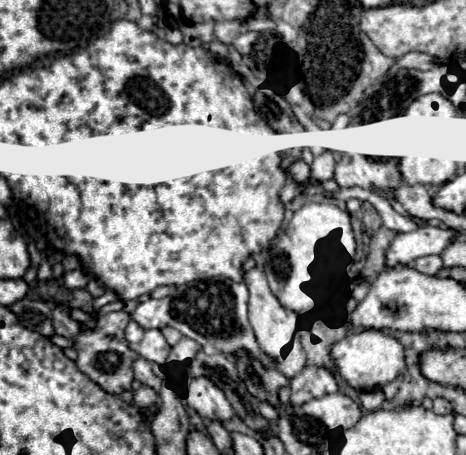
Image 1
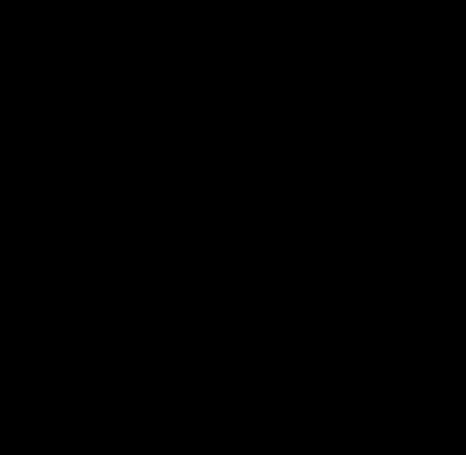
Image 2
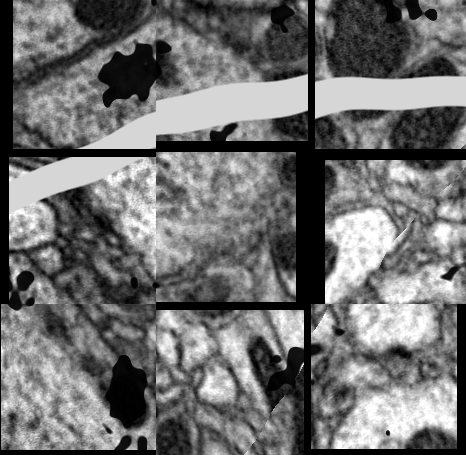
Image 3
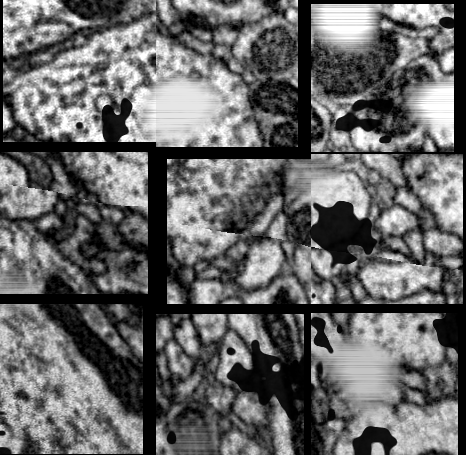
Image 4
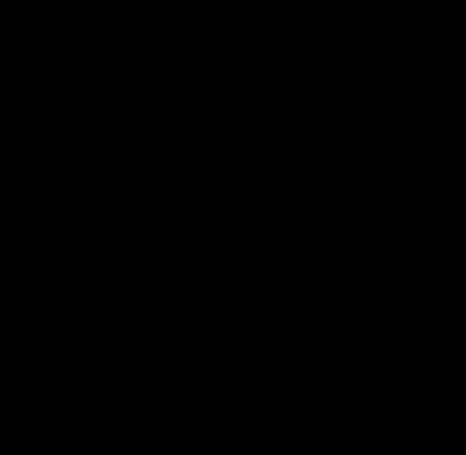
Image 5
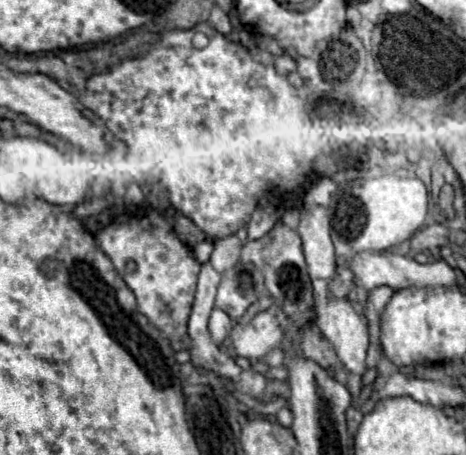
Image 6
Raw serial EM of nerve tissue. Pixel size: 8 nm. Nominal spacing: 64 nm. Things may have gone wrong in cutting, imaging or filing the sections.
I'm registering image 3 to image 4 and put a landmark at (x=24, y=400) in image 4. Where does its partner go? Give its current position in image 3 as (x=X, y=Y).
(x=18, y=417)

